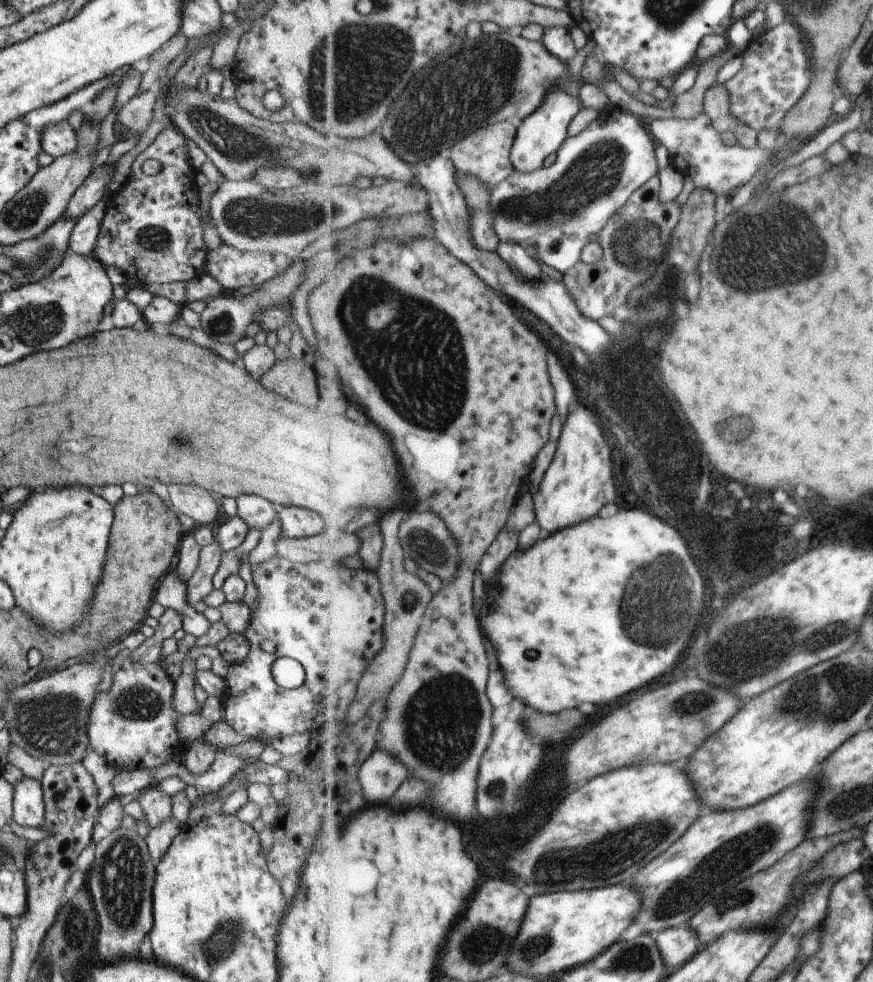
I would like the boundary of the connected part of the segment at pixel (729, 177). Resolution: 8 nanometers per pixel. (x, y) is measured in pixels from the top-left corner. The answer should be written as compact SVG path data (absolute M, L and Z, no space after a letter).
M703 113L694 119L655 119L650 122L654 138L662 142L670 152L670 164L685 176L689 175L699 188L708 188L728 198L728 192L745 184L757 168L761 168L773 150L757 148L746 149L738 144L727 146L721 140L721 132L711 126L709 116Z

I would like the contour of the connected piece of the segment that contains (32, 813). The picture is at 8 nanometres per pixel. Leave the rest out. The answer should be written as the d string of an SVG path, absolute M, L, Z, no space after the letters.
M24 776L11 786L12 820L21 826L40 828L44 813L40 782Z

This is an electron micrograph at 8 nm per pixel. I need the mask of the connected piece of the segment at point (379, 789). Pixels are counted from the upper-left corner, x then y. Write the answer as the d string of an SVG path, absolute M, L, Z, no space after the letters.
M379 748L359 766L358 779L363 796L371 802L391 800L399 786L407 780L409 770L397 755Z

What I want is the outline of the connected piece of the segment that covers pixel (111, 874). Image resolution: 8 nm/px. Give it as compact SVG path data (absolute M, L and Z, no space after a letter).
M119 826L95 843L94 858L84 884L89 888L93 908L97 910L99 960L113 962L121 956L137 954L137 944L150 931L153 922L153 879L154 864L144 838L137 833L134 826Z

